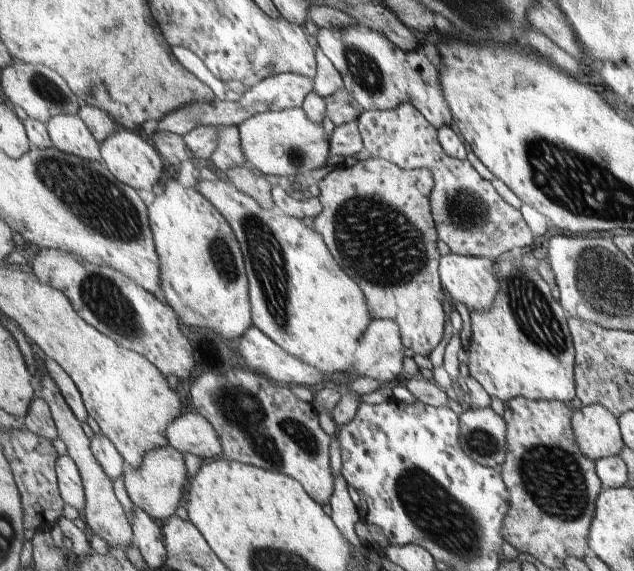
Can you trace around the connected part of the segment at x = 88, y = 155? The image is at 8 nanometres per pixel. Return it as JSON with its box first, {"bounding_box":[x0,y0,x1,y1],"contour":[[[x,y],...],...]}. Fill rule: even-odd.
{"bounding_box":[47,114,103,161],"contour":[[[80,114],[52,117],[47,127],[55,148],[86,160],[103,161],[102,144]]]}

